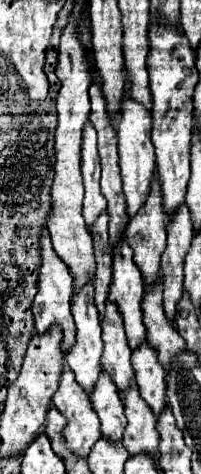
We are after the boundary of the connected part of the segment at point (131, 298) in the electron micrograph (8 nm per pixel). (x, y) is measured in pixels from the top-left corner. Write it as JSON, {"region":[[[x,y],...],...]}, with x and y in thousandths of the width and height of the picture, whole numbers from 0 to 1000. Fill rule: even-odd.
{"region":[[[612,506],[562,532],[562,595],[552,595],[542,629],[552,637],[572,637],[572,646],[612,667],[622,705],[652,738],[692,734],[721,722],[721,705],[731,705],[731,692],[711,684],[711,654],[701,654],[711,624],[721,624],[711,582],[662,553],[652,523]]]}

